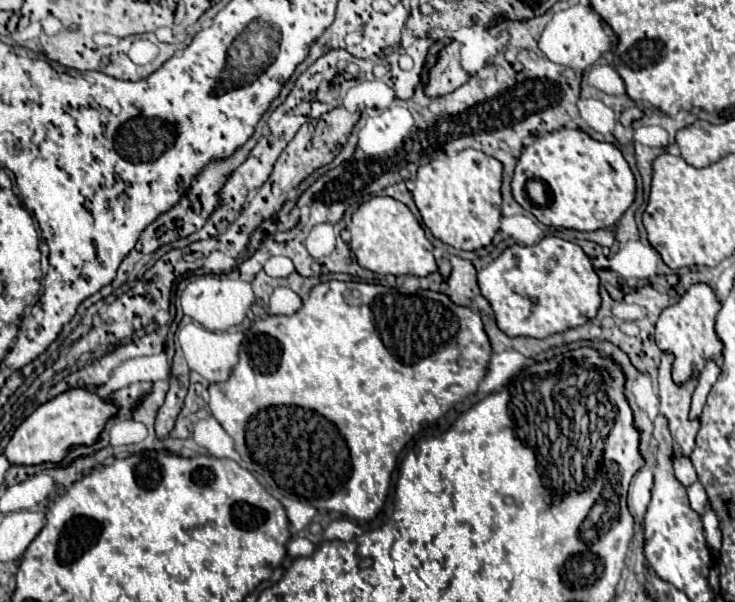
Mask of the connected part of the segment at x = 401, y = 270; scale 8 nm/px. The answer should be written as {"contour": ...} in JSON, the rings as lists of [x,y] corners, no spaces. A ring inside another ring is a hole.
{"contour":[[[374,196],[364,202],[352,216],[348,230],[352,232],[350,248],[356,254],[356,260],[362,268],[368,268],[376,274],[412,274],[428,276],[436,272],[436,262],[432,256],[432,244],[424,234],[424,228],[416,216],[402,202],[390,196]]]}

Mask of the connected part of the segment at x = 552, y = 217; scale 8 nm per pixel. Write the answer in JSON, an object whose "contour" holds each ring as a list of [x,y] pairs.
{"contour":[[[562,128],[524,148],[514,172],[512,192],[514,200],[546,226],[594,232],[614,226],[630,208],[636,196],[636,180],[616,146],[598,142],[582,130]]]}

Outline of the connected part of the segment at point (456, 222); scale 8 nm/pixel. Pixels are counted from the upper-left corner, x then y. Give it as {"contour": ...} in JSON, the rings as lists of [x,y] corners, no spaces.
{"contour":[[[462,150],[448,160],[432,160],[418,168],[412,196],[434,238],[442,242],[468,242],[470,250],[476,250],[490,246],[494,234],[500,230],[500,186],[502,164],[496,158],[478,150]]]}

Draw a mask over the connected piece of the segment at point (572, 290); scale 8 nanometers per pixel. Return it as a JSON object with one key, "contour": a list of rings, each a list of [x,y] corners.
{"contour":[[[546,236],[534,246],[510,246],[506,248],[490,266],[478,272],[478,286],[482,296],[492,304],[496,314],[498,328],[506,336],[532,336],[532,338],[546,338],[556,332],[566,332],[570,328],[582,326],[592,320],[600,308],[600,280],[594,272],[590,258],[578,244],[566,242],[556,236]]]}

